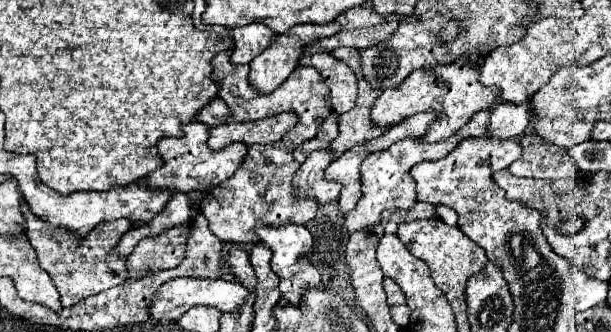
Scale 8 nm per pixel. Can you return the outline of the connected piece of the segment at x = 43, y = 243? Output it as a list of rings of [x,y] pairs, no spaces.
[[[25,202],[21,204],[21,212],[27,222],[27,230],[25,230],[27,238],[37,252],[41,268],[45,272],[49,272],[49,276],[53,278],[53,282],[61,294],[63,306],[73,306],[87,296],[105,292],[105,290],[125,282],[125,278],[127,278],[125,262],[107,262],[107,260],[109,260],[109,250],[127,232],[129,222],[117,222],[119,226],[115,226],[115,230],[107,230],[107,222],[97,224],[83,240],[79,240],[79,236],[75,236],[75,232],[67,232],[65,228],[51,228],[51,224],[47,224],[45,220],[39,220],[39,216],[35,216],[27,208]]]

